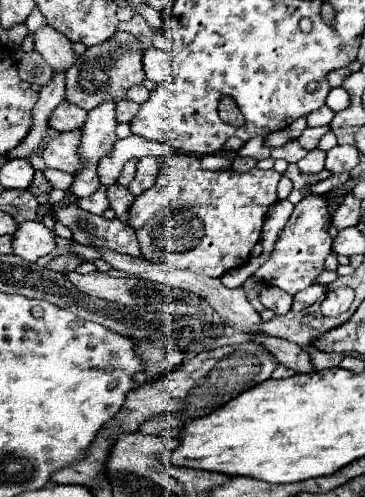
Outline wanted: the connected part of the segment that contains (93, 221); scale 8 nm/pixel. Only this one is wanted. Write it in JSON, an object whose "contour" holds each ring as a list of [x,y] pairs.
{"contour":[[[67,202],[55,210],[55,220],[73,232],[73,240],[83,246],[107,246],[119,254],[141,258],[135,230],[117,218],[105,220],[103,216],[81,210],[77,202]]]}

